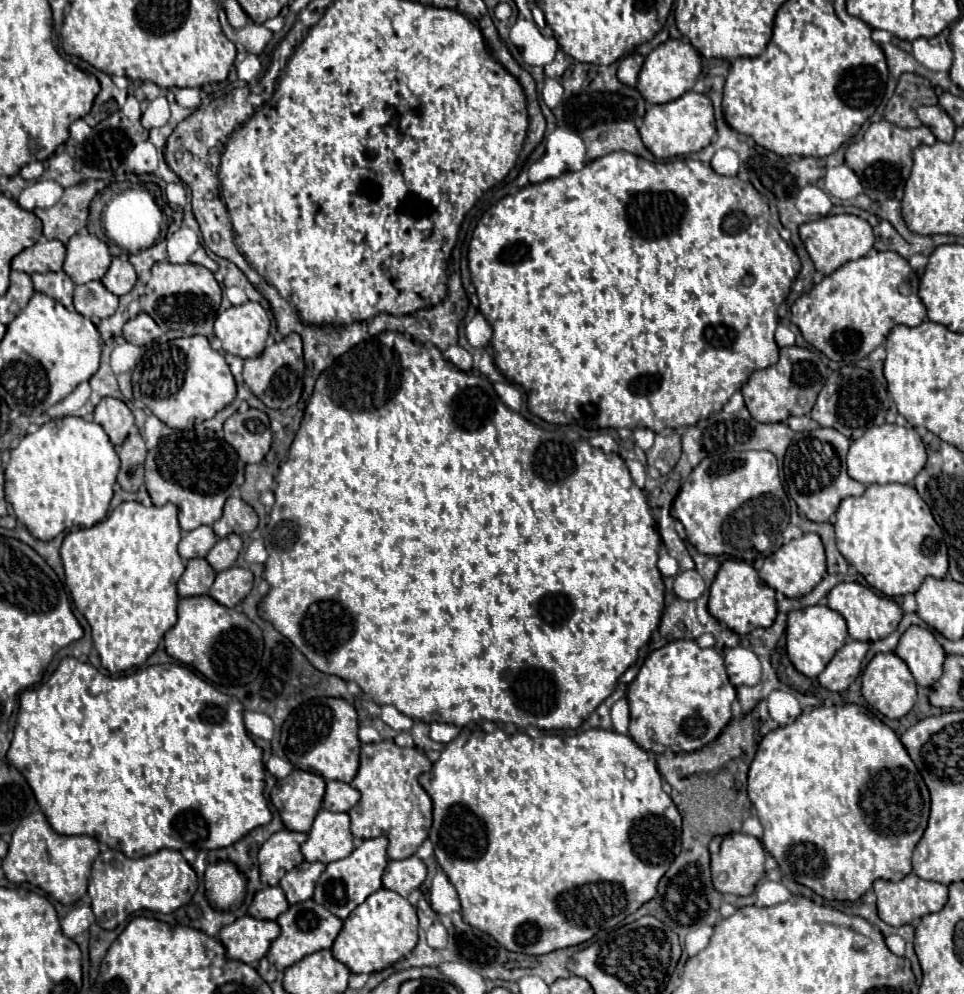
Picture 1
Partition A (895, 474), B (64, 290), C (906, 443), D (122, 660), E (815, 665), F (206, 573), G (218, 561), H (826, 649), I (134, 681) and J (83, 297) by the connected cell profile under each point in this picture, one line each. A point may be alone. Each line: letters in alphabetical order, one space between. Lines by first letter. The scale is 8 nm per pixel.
A C
B
D
E H
F
G
I
J

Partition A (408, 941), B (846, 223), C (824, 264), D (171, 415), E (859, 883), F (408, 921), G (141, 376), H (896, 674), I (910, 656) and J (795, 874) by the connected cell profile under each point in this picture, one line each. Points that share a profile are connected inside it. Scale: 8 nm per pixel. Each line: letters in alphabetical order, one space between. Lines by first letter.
A F
B C
D G
E J
H
I

